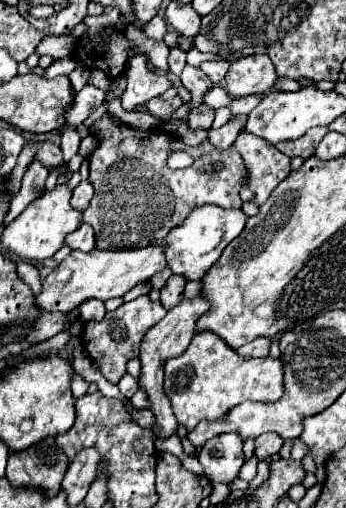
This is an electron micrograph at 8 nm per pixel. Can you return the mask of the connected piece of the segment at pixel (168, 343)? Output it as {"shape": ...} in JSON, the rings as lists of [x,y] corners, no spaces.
{"shape":[[[196,296],[192,300],[182,300],[178,306],[174,306],[172,310],[168,310],[168,314],[144,334],[144,340],[140,344],[140,362],[142,362],[142,368],[140,368],[140,376],[136,380],[138,380],[138,388],[144,390],[146,396],[148,396],[148,402],[150,402],[148,410],[154,414],[152,432],[160,440],[166,440],[172,434],[176,434],[176,426],[178,426],[176,424],[176,418],[172,414],[170,400],[164,396],[164,390],[162,390],[164,362],[168,358],[180,356],[186,350],[186,346],[194,338],[194,324],[196,324],[198,316],[204,314],[206,310],[208,310],[208,302],[204,298],[200,298],[200,296]]]}

